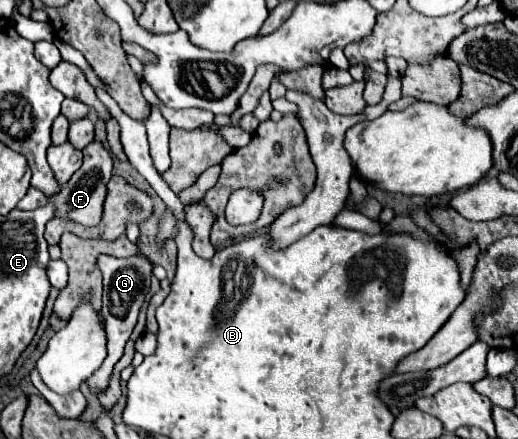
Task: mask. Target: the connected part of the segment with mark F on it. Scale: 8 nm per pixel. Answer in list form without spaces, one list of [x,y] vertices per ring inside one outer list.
[[[100,142],[88,144],[82,152],[84,152],[84,162],[82,162],[80,170],[74,172],[74,176],[66,184],[60,186],[58,196],[54,194],[54,196],[46,198],[46,194],[42,194],[42,190],[36,190],[34,186],[30,186],[26,196],[18,202],[16,208],[36,210],[36,208],[52,202],[56,206],[56,212],[54,212],[56,218],[66,218],[66,220],[78,222],[82,226],[96,226],[102,220],[102,206],[106,200],[106,182],[112,176],[112,156],[108,150],[104,150],[104,146]]]

